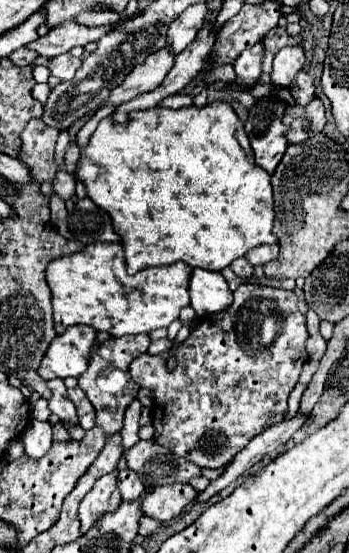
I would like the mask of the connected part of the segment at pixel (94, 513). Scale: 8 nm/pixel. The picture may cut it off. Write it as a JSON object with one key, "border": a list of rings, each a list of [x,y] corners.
{"border":[[[117,471],[99,477],[95,487],[81,501],[79,511],[77,511],[77,519],[81,523],[81,533],[95,527],[95,523],[105,513],[111,513],[111,511],[115,511],[119,507],[121,495],[119,495],[119,491],[115,487],[115,475],[117,475]]]}

